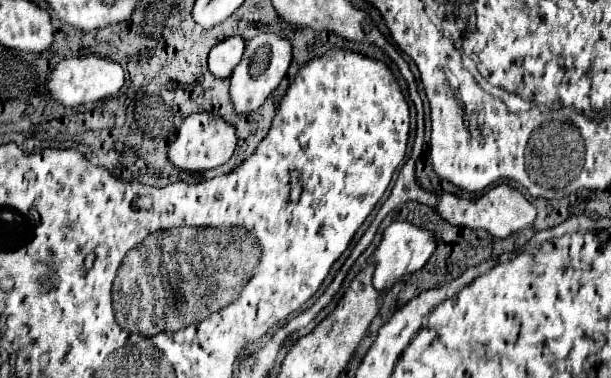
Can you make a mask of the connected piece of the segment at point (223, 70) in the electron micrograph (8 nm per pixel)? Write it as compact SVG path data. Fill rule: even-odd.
M240 36L228 38L220 44L216 44L208 54L208 70L214 78L226 80L230 72L236 68L244 52L244 40Z

